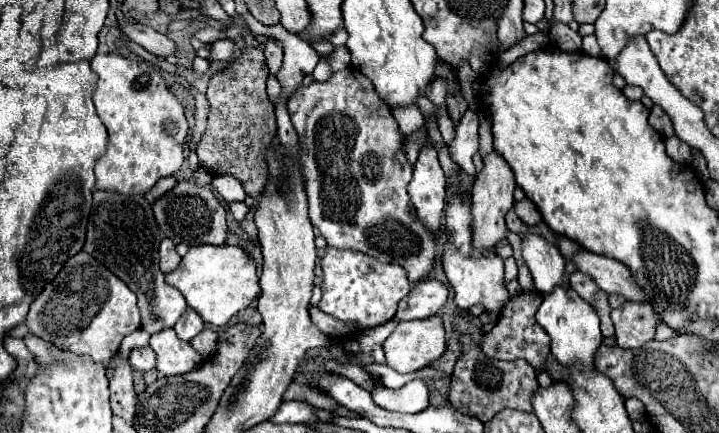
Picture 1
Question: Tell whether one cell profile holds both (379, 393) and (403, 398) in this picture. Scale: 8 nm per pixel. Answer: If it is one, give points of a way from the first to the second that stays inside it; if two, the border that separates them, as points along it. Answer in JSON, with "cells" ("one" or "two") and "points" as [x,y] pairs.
{"cells":"one","points":[[391,397]]}

